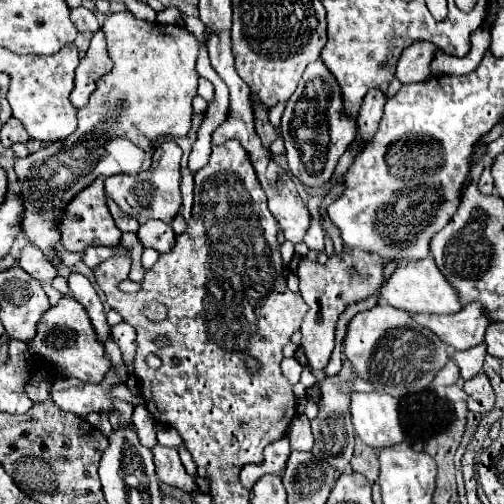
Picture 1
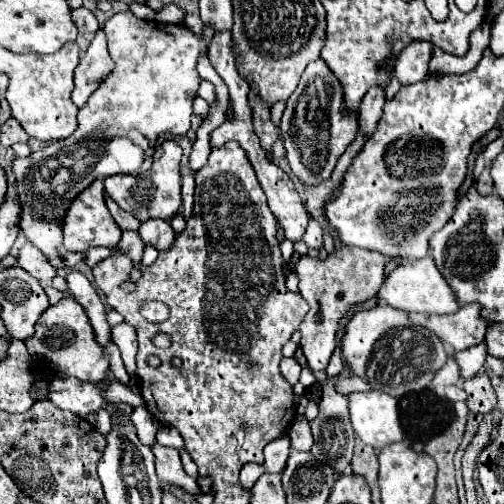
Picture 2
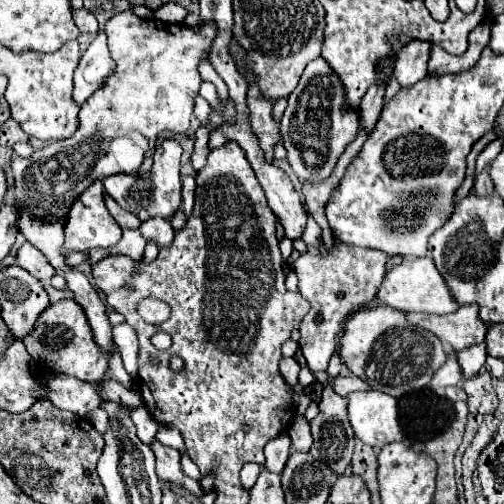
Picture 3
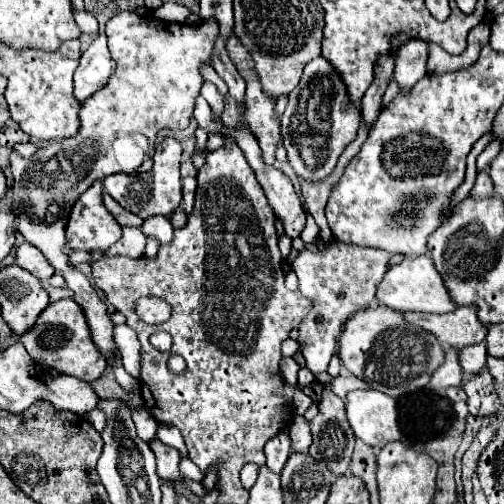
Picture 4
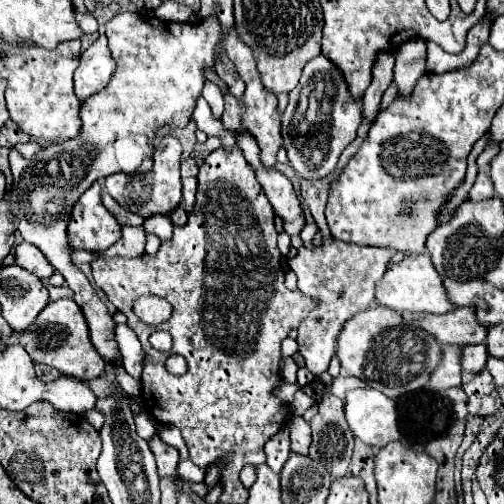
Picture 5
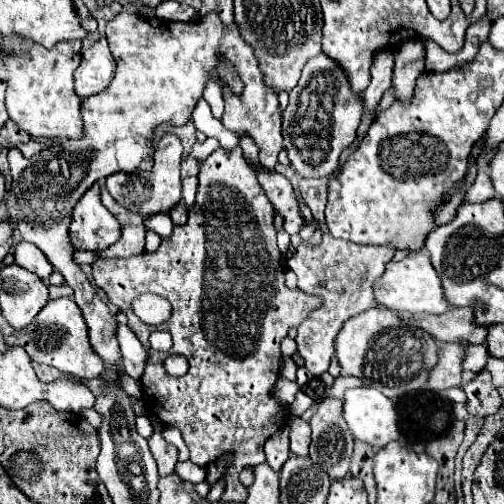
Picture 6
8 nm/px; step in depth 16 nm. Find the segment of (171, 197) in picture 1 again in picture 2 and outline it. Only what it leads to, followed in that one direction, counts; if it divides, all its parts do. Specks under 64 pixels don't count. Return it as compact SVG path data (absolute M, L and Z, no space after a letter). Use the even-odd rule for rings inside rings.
M174 140L162 142L156 152L154 152L154 162L148 172L142 172L138 176L128 176L128 174L116 174L104 180L108 196L128 214L138 218L140 222L146 222L150 218L160 218L170 222L178 208L182 204L181 197L181 175L180 161L182 158L182 148Z

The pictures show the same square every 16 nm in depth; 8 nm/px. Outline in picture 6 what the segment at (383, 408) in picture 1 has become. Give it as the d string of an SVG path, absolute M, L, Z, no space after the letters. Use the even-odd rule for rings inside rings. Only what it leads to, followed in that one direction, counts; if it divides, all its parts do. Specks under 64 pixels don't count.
M352 388L344 394L344 420L354 438L382 448L398 440L398 414L390 398L376 388Z

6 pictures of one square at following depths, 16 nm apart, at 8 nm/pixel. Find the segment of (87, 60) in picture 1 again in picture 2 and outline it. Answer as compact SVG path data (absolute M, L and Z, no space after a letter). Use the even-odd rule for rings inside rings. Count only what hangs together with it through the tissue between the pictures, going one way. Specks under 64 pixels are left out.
M102 30L96 32L90 48L86 54L80 58L80 64L74 72L74 92L72 92L72 102L82 108L90 94L98 88L98 82L112 70L112 60L106 50L106 36Z

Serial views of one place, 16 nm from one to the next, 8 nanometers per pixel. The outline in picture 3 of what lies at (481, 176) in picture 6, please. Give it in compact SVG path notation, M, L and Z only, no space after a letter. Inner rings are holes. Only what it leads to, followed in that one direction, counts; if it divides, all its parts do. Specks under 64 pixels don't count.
M488 168L476 178L474 188L476 188L476 194L478 194L478 196L490 196L490 194L494 192L494 184L492 184L492 178L490 178Z

